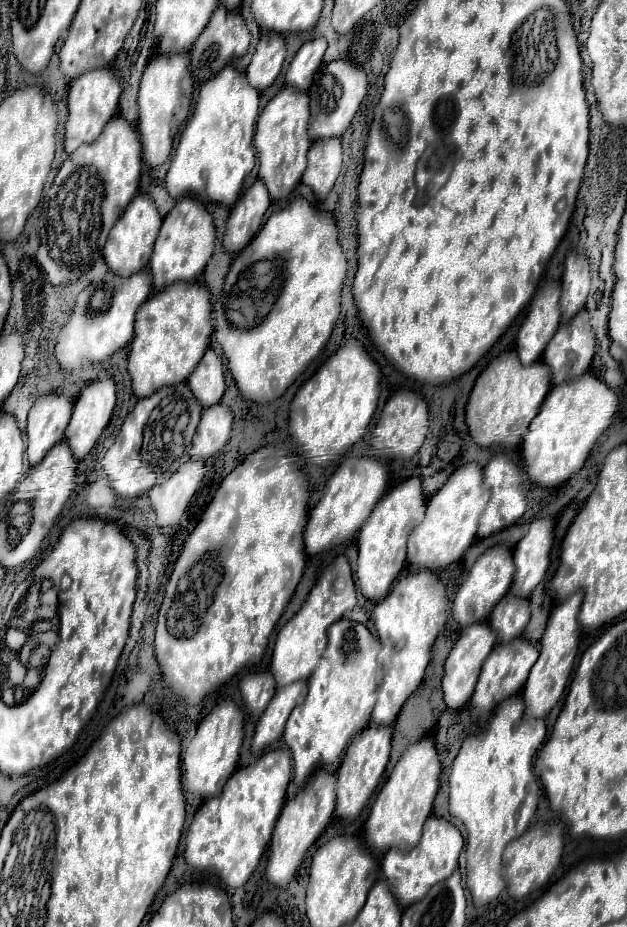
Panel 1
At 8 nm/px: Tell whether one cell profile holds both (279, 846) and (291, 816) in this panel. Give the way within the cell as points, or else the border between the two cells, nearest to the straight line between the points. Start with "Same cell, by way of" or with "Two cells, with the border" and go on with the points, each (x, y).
Same cell, by way of (287, 838)

